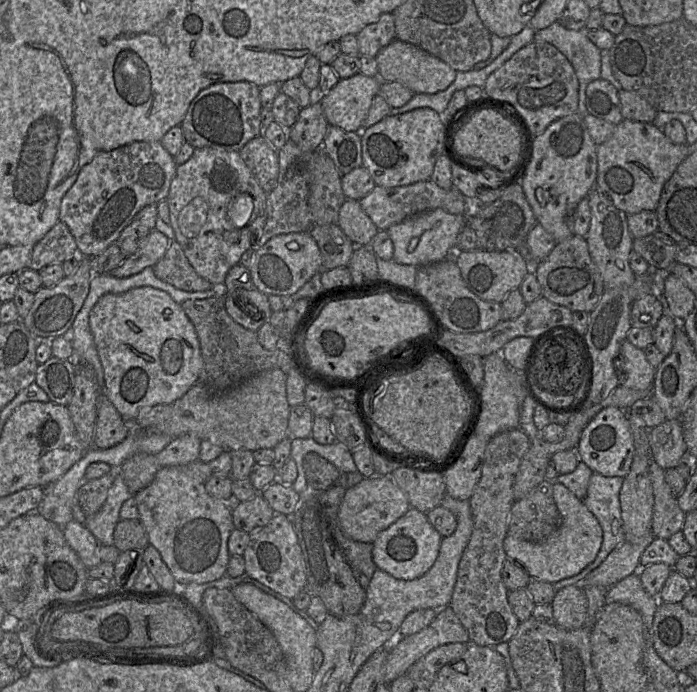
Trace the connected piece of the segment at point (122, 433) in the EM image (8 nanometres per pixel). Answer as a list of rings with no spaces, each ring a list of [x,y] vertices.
[[[102,390],[97,399],[93,446],[96,448],[110,448],[123,441],[128,432],[129,424],[126,423]]]

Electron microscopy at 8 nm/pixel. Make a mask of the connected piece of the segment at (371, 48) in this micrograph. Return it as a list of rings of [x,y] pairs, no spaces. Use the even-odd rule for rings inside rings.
[[[384,13],[379,19],[357,33],[359,54],[376,57],[378,52],[396,39],[393,13]]]

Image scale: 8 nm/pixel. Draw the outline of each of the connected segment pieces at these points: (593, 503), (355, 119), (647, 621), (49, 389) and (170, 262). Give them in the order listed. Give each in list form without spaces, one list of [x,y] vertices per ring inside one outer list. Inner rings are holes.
[[[593,473],[589,479],[589,484],[587,488],[586,496],[583,498],[583,503],[587,507],[587,509],[596,517],[598,520],[602,531],[603,531],[603,539],[602,544],[599,549],[599,552],[595,558],[595,560],[590,563],[587,567],[585,567],[580,573],[575,576],[565,578],[558,582],[553,583],[553,588],[555,592],[558,590],[570,586],[576,585],[581,580],[583,580],[590,572],[598,568],[606,557],[618,546],[620,546],[625,541],[625,534],[623,530],[623,520],[621,517],[621,508],[620,508],[620,489],[623,483],[622,477],[605,477],[600,474]]]
[[[357,73],[340,79],[330,90],[318,94],[317,99],[329,126],[361,132],[381,82],[379,77]]]
[[[641,568],[610,587],[605,595],[606,604],[621,603],[638,611],[643,619],[647,637],[650,638],[655,612],[660,603],[658,597],[649,595],[641,582],[638,572]]]
[[[52,355],[46,362],[38,364],[35,383],[45,391],[50,401],[67,406],[73,395],[74,374],[69,359]]]
[[[177,240],[170,242],[164,256],[153,266],[153,271],[158,279],[182,291],[199,292],[213,287],[196,273]]]

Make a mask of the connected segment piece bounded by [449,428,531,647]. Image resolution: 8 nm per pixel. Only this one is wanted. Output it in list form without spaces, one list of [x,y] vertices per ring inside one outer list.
[[[520,428],[501,432],[491,438],[485,448],[480,479],[469,499],[473,530],[459,563],[449,606],[466,628],[470,643],[479,646],[495,647],[509,642],[521,623],[509,605],[509,590],[502,580],[502,568],[508,559],[504,539],[508,534],[509,514],[514,503],[515,477],[530,446],[530,439]]]

